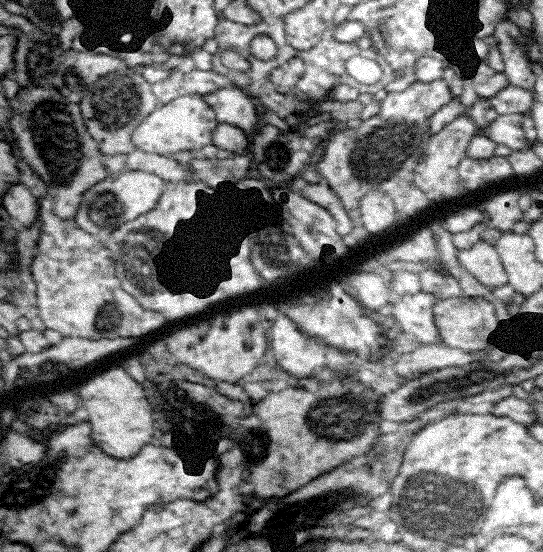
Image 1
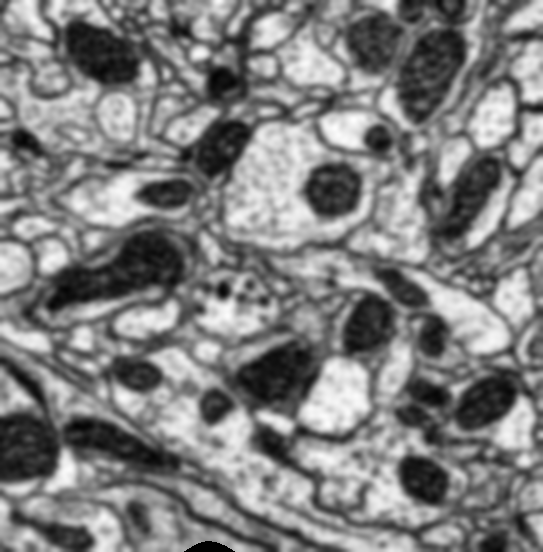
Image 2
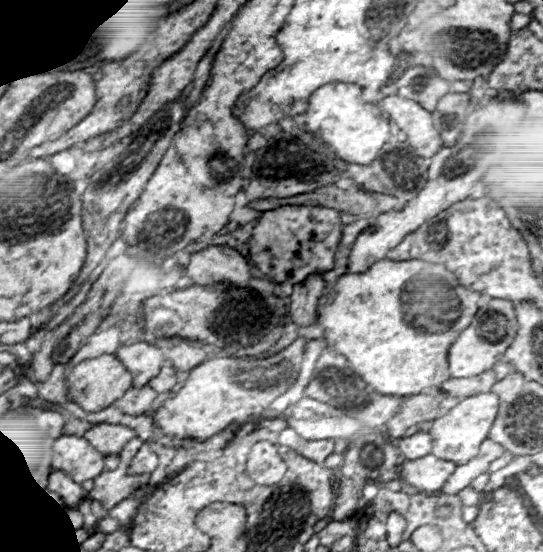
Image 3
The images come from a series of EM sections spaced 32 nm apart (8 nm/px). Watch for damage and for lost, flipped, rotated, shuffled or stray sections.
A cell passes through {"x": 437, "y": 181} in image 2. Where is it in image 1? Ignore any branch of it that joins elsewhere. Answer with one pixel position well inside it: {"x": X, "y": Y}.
{"x": 21, "y": 206}

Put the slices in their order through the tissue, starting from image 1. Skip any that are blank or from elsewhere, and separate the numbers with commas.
1, 3, 2

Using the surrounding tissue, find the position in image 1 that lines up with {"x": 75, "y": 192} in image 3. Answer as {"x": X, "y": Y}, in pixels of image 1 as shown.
{"x": 393, "y": 500}

